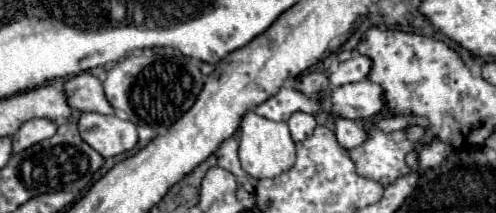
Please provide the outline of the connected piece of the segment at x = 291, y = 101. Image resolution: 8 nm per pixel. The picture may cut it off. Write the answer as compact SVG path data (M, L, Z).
M280 88L280 92L266 102L262 102L254 112L268 118L268 120L288 120L294 112L308 112L318 114L324 110L324 102L320 98L310 98L294 88Z

